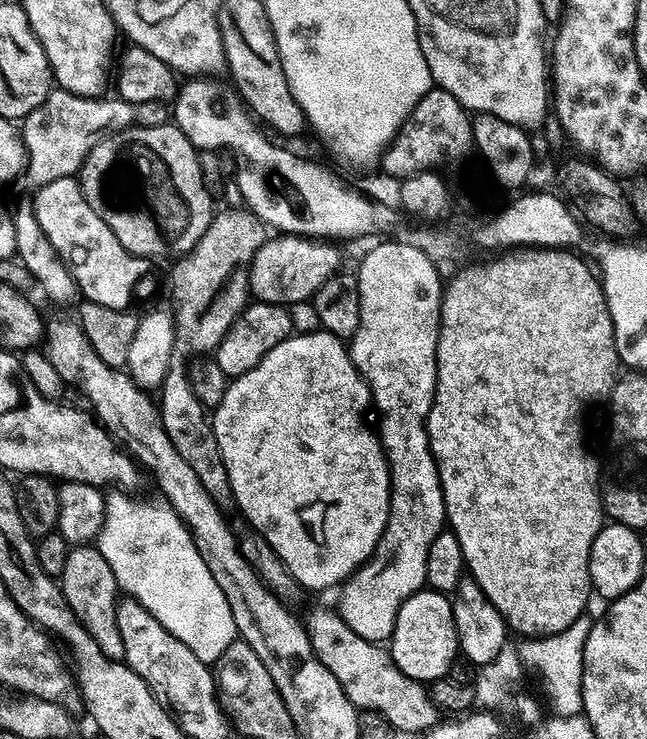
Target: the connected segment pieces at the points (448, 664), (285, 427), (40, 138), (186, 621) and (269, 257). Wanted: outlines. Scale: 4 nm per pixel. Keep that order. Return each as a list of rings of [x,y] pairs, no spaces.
[[[421,590],[402,602],[390,641],[392,661],[402,674],[421,682],[443,680],[452,668],[459,650],[452,601],[445,593]]]
[[[301,332],[288,336],[254,370],[235,377],[229,383],[222,402],[211,413],[210,425],[214,438],[221,451],[222,462],[229,475],[230,490],[233,491],[235,507],[240,508],[239,514],[248,522],[253,532],[261,535],[273,548],[286,570],[294,577],[301,589],[332,588],[343,585],[344,581],[372,556],[376,545],[380,543],[384,527],[388,521],[390,498],[392,497],[392,479],[388,473],[388,460],[384,457],[384,448],[380,437],[375,431],[368,429],[364,421],[364,411],[372,404],[372,389],[352,361],[349,345],[332,332]]]
[[[56,86],[45,101],[22,120],[26,157],[22,180],[29,184],[29,189],[41,188],[58,178],[76,176],[100,140],[137,123],[137,105],[108,95],[83,96]]]
[[[128,494],[114,495],[105,499],[104,524],[94,544],[102,558],[110,562],[117,589],[125,597],[136,600],[151,616],[158,618],[158,622],[162,622],[162,626],[170,630],[178,642],[190,646],[190,650],[198,654],[203,664],[215,665],[221,654],[238,638],[238,633],[230,602],[226,602],[226,594],[222,594],[218,582],[214,582],[210,570],[206,570],[206,562],[202,562],[202,554],[198,554],[198,546],[194,546],[191,532],[184,521],[163,503],[143,504],[140,500],[132,500],[136,498]]]
[[[276,234],[264,241],[249,269],[250,292],[261,304],[291,306],[312,300],[323,284],[337,275],[340,252],[324,238]]]

